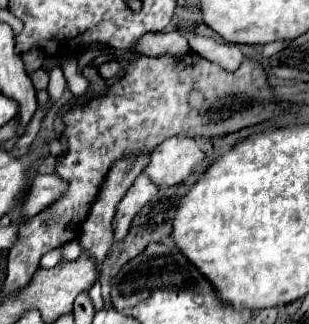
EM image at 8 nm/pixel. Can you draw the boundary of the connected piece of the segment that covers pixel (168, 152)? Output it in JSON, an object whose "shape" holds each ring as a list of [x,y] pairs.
{"shape":[[[189,137],[165,139],[151,151],[149,165],[145,167],[147,177],[157,187],[171,187],[185,181],[205,159],[205,153],[201,151],[203,143],[205,139]]]}

